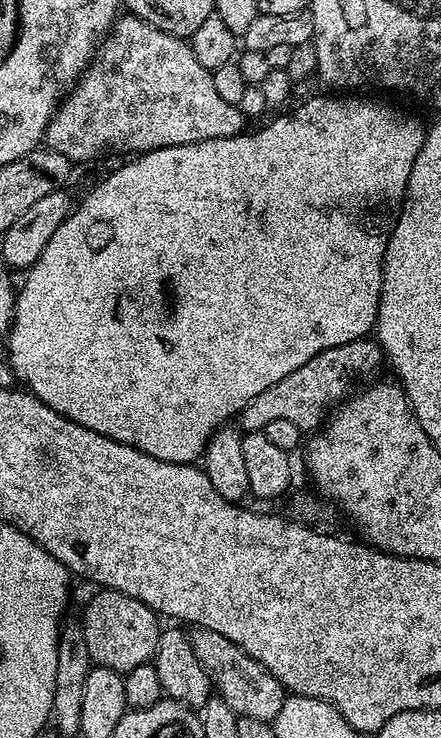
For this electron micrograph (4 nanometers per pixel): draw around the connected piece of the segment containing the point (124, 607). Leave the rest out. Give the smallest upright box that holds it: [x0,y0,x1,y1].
[82,587,162,674]

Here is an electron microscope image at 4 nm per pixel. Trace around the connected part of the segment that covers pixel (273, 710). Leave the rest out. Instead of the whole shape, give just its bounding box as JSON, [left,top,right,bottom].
[190,627,286,721]

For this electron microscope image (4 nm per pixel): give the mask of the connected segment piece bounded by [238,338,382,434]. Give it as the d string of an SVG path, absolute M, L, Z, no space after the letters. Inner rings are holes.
M372 338L355 340L314 354L314 358L306 362L306 366L298 366L294 374L286 374L282 382L266 386L262 394L257 394L255 398L250 398L250 402L246 402L246 406L238 414L239 431L262 432L271 420L287 418L300 428L301 433L311 433L321 425L330 410L335 409L353 391L352 383L359 376L370 375L379 366L380 360L382 361L382 349Z

